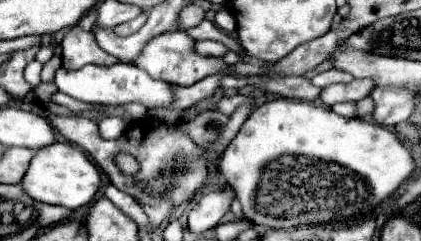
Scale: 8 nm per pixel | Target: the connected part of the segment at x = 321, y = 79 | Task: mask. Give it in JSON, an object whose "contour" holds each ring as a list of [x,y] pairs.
{"contour":[[[329,69],[329,71],[313,77],[313,85],[319,85],[319,87],[327,87],[333,83],[351,83],[351,81],[353,81],[353,77],[349,73],[343,73],[337,69]]]}

